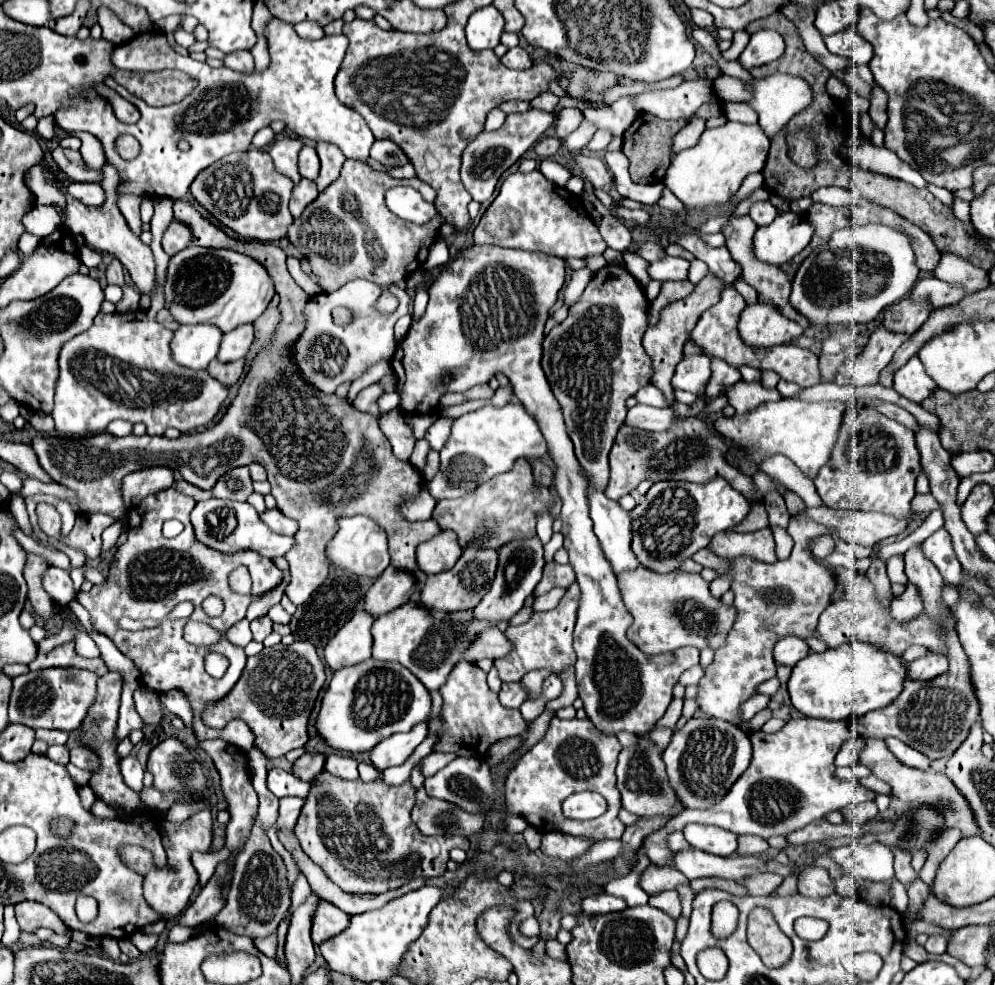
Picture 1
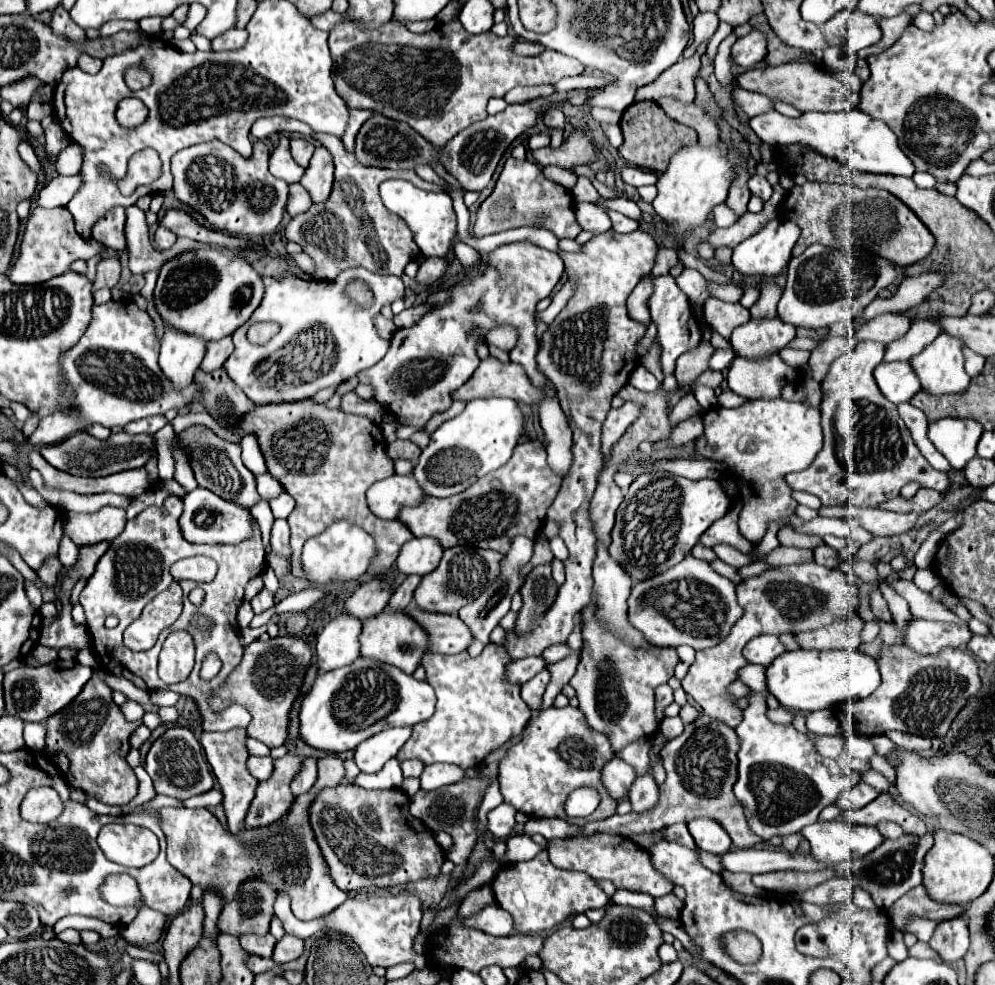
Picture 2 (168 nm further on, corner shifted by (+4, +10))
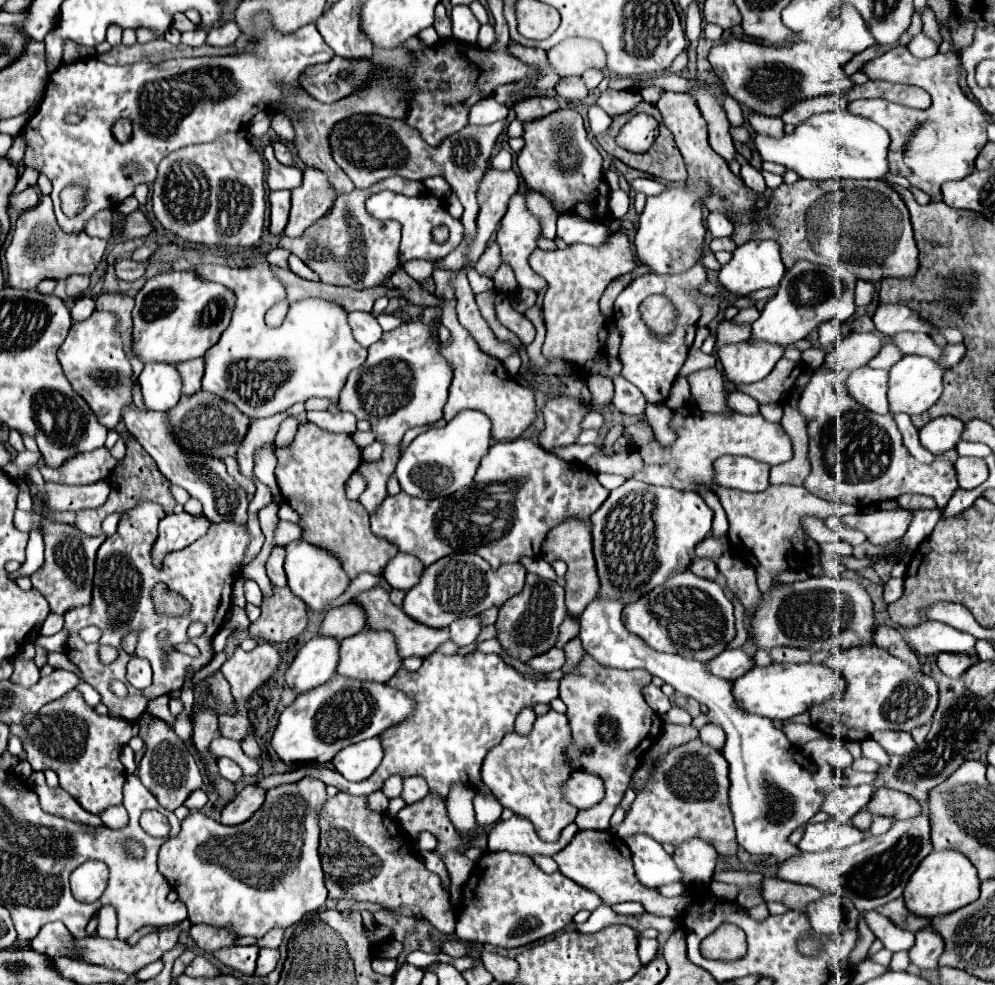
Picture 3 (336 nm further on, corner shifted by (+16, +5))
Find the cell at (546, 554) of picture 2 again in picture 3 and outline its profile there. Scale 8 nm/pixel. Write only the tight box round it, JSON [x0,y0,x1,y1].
[402,553,526,627]

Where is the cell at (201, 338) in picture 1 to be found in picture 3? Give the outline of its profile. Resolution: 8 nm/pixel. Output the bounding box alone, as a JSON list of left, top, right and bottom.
[140,363,180,411]

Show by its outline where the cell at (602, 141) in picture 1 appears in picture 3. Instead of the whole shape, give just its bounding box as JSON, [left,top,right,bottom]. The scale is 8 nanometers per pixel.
[596,89,642,115]

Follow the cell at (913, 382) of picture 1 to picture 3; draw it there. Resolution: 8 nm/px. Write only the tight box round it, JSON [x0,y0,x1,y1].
[846,365,888,415]

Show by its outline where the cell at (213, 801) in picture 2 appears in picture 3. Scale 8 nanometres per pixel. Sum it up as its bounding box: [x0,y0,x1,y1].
[184,789,208,811]

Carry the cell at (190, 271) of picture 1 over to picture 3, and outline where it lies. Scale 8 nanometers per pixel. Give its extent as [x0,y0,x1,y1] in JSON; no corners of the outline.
[132,271,234,363]

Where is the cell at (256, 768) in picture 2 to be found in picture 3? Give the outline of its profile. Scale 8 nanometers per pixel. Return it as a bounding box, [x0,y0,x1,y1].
[216,757,242,783]

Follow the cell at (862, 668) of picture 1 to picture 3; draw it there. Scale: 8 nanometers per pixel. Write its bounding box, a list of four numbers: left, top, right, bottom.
[732,663,844,721]

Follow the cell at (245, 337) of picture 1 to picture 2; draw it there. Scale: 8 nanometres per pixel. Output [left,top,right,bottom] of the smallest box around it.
[200,336,234,372]

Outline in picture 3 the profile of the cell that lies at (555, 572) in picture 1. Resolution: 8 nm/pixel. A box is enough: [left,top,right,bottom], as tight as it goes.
[496,573,566,663]

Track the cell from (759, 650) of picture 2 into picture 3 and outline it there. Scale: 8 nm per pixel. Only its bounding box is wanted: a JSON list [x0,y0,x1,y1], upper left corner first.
[706,649,754,681]

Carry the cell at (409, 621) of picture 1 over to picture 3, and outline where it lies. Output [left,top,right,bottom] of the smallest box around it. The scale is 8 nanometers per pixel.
[336,631,402,683]

